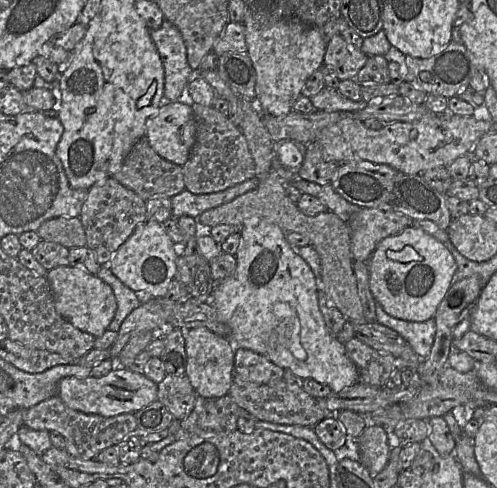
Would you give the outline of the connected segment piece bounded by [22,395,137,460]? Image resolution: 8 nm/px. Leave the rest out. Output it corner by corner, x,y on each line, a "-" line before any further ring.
57,395
22,411
24,427
60,433
66,439
65,450
85,460
94,459
102,450
117,445
137,432
137,421
133,413
112,417
86,414
69,408

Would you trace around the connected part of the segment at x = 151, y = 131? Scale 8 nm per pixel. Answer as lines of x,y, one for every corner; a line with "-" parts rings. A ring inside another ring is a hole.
181,101
163,103
157,114
146,121
146,136
153,150
165,160
183,166
196,141
196,123
193,107

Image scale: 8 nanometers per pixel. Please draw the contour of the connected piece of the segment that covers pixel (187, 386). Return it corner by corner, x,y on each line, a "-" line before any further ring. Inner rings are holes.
170,375
158,383
158,401
161,402
176,420
183,420
192,412
197,393
189,378
184,375

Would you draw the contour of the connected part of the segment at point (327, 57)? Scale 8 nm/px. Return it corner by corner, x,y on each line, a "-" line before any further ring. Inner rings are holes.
334,35
326,40
323,64
331,68
343,81
354,79
368,57
353,44
347,43
340,35

